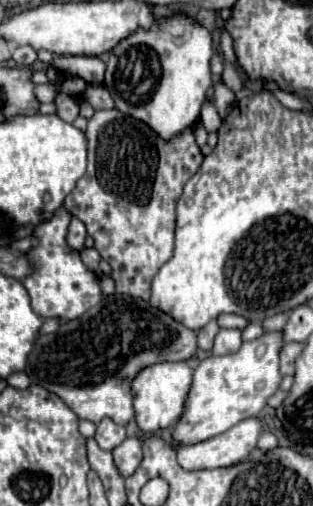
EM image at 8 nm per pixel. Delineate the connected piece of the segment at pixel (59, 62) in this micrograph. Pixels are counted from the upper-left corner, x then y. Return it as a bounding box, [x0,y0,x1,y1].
[54,57,104,87]

